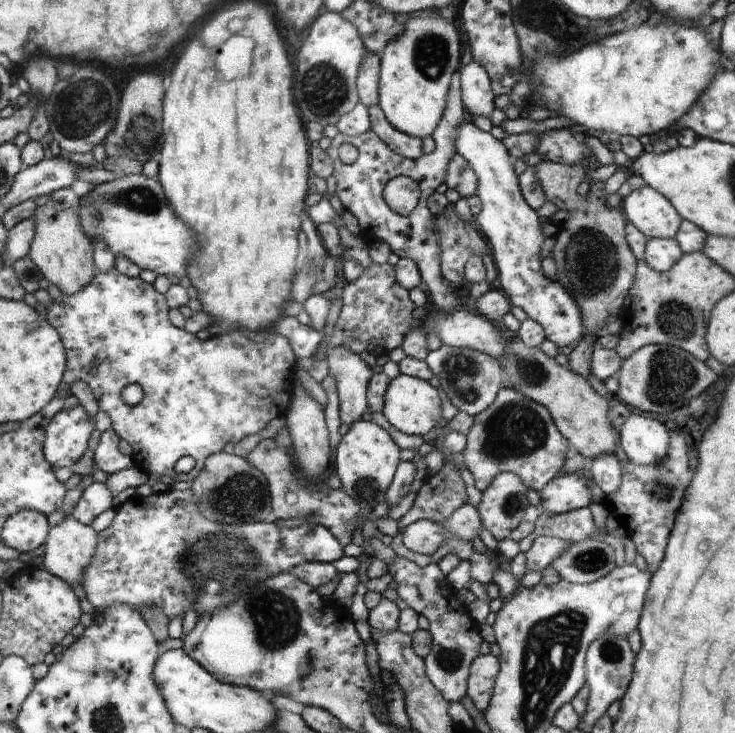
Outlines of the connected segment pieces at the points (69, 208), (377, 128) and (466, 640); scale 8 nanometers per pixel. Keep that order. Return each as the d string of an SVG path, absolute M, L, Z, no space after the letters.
M73 187L61 189L51 195L51 199L38 209L38 214L35 216L36 237L29 257L36 262L45 277L66 295L80 293L100 273L95 262L95 242L83 226L81 204L81 196L74 191Z
M371 105L367 112L371 120L371 130L375 131L396 154L412 160L418 160L424 154L423 139L404 134L398 127L392 126L378 105Z
M396 555L394 562L387 566L387 573L398 584L396 586L396 594L418 615L426 617L430 623L428 632L431 635L433 644L430 653L425 659L425 672L428 679L448 703L460 701L466 695L466 682L469 680L470 666L480 654L480 644L482 644L482 636L478 632L476 622L470 620L468 612L464 610L466 602L460 596L460 592L454 590L454 586L448 582L448 578L444 576L437 564L420 567L415 562Z

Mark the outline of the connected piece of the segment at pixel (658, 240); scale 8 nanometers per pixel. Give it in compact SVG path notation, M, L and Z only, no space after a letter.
M650 237L646 243L644 260L655 271L668 272L683 256L682 249L674 238Z

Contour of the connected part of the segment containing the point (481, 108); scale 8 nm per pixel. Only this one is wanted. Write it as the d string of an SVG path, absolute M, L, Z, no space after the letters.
M474 60L461 68L459 75L461 98L468 109L468 116L490 116L495 109L494 98L491 88L490 76L483 66Z

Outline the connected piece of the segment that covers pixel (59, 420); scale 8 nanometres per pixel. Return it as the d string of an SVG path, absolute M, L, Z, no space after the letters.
M78 405L60 412L52 422L45 442L47 460L54 467L72 469L90 448L90 438L96 431L95 418Z

